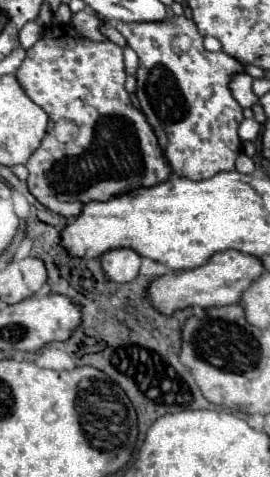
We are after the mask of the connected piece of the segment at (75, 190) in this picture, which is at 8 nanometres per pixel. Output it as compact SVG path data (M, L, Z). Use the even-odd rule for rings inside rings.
M52 25L28 49L16 79L50 119L42 145L26 163L28 189L46 209L72 219L88 201L108 201L140 187L158 185L172 175L150 123L124 89L126 71L118 45L88 41L72 25ZM60 119L78 123L78 137L72 143L56 139L54 123Z

